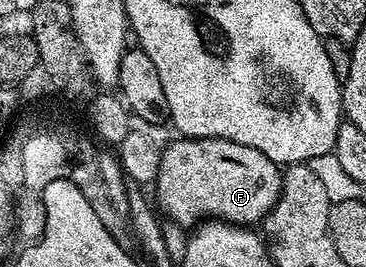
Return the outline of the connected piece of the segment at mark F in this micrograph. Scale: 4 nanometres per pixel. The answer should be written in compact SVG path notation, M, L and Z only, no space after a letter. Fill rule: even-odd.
M175 137L162 150L160 167L153 182L153 188L155 188L153 199L158 210L160 212L163 210L170 222L179 223L185 229L194 228L204 221L259 225L273 209L281 193L282 184L283 171L280 164L274 163L272 159L265 157L265 153L249 145L237 145L237 141L228 139Z

